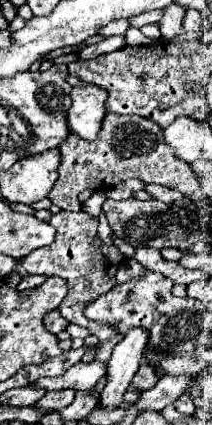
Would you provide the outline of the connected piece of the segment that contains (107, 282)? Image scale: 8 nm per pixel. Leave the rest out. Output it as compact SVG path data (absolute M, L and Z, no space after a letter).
M60 211L56 215L50 217L54 229L56 229L56 239L52 245L48 247L42 247L42 249L36 249L34 253L26 255L22 259L22 267L30 273L30 275L58 275L62 279L68 281L68 285L80 285L80 287L68 287L68 295L66 299L62 301L62 305L58 307L58 311L62 313L64 319L68 319L70 323L76 323L80 327L86 327L90 329L90 333L94 333L100 343L102 343L102 349L96 353L96 361L102 361L104 365L108 365L110 361L110 353L114 349L114 345L122 339L118 337L118 333L112 329L112 327L106 327L106 325L100 325L100 323L94 323L94 321L88 321L84 317L84 307L88 301L94 301L98 295L106 293L112 289L112 285L116 283L114 281L114 275L118 271L118 267L124 263L124 257L120 255L120 251L114 247L114 245L104 245L100 239L98 239L98 233L96 233L96 227L98 227L98 219L96 217L90 217L88 213L84 211L78 211L78 213L72 213L72 211Z

